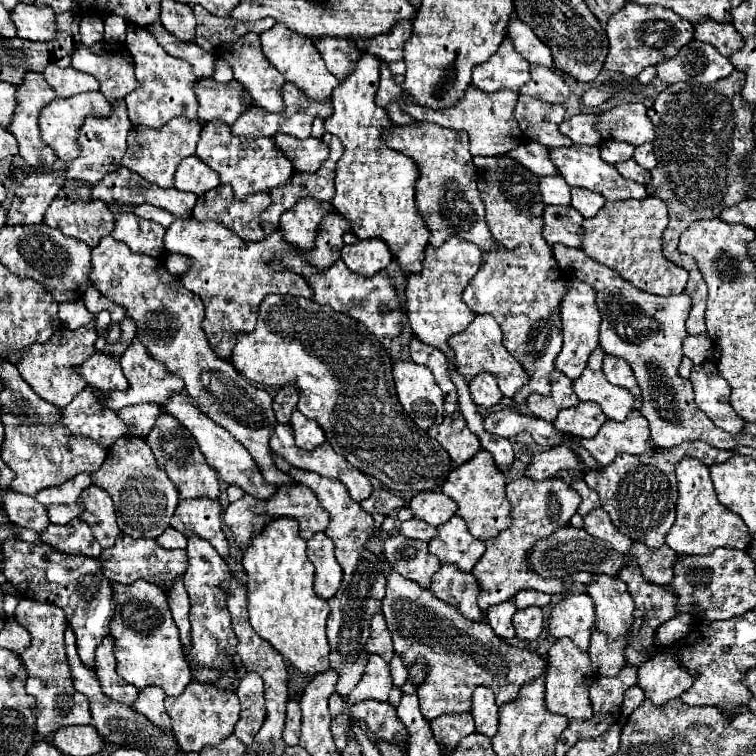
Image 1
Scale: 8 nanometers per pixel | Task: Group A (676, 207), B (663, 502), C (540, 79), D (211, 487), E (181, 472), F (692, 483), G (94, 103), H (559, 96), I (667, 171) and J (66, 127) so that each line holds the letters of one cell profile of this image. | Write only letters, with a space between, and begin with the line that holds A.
A I
B
C H
D E
F
G J

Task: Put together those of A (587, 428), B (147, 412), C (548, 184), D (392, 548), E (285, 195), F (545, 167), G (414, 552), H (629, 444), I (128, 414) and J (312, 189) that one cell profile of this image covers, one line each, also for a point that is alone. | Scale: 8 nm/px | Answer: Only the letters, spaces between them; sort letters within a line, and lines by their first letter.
A
B I
C
D G
E J
F
H

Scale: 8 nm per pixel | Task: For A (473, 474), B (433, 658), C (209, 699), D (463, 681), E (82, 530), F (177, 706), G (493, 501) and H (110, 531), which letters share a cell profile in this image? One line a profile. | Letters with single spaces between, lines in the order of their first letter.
A G
B D
C F
E
H

